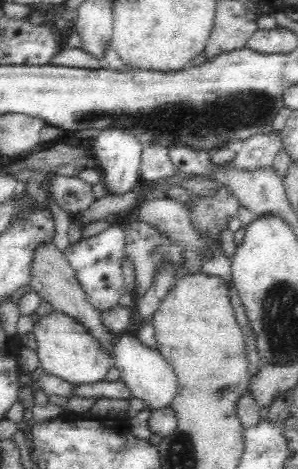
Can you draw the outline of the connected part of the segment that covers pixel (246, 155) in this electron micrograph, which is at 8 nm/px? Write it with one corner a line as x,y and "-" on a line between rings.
272,131
268,134
244,137
236,147
235,157
227,164
241,170
266,168
272,165
282,147
281,135

